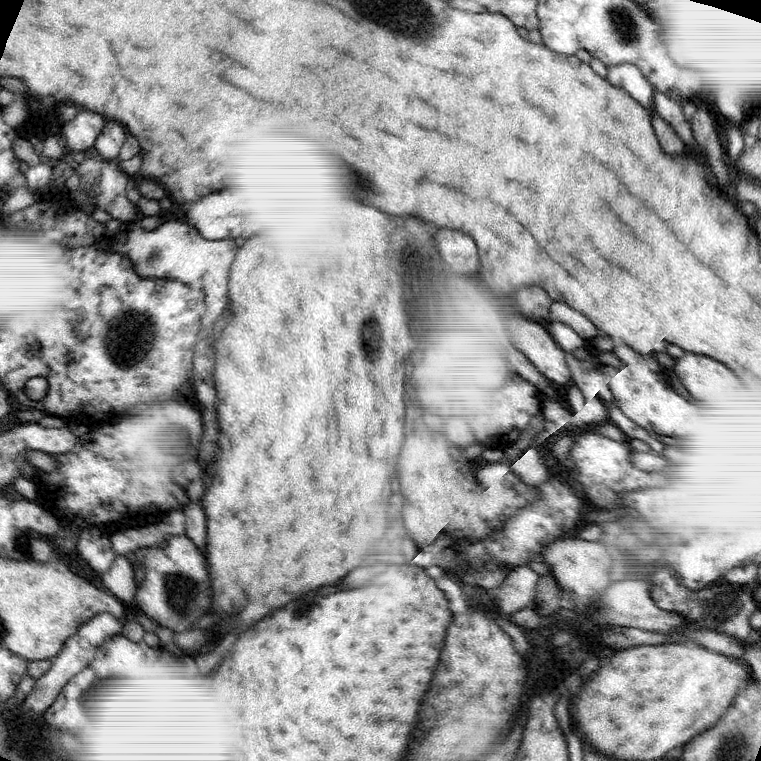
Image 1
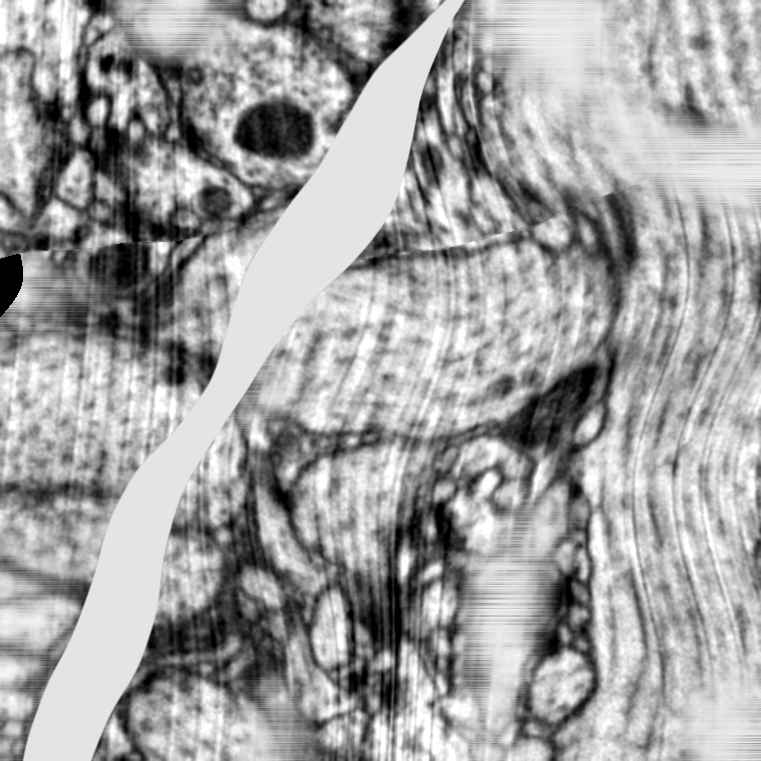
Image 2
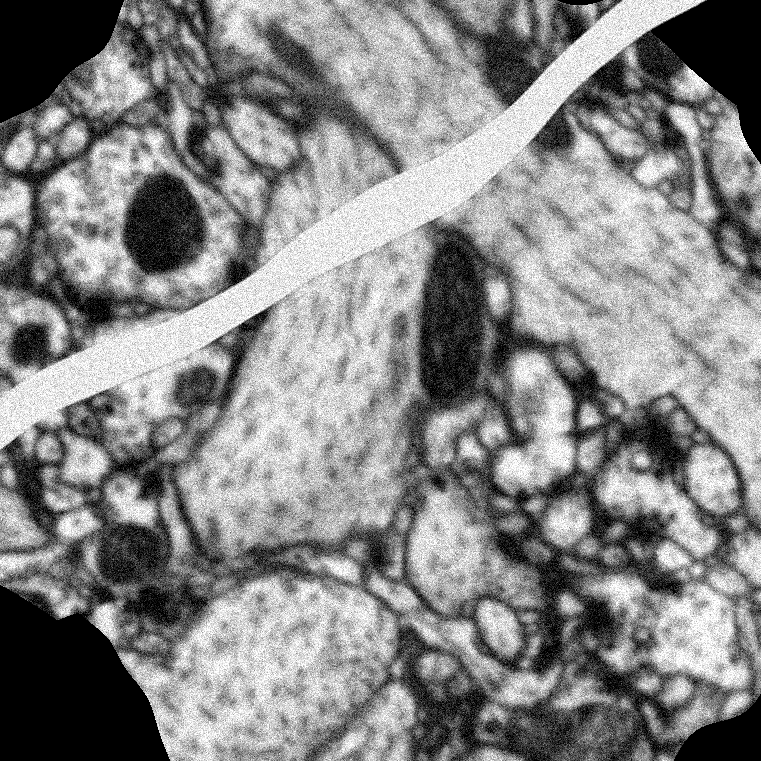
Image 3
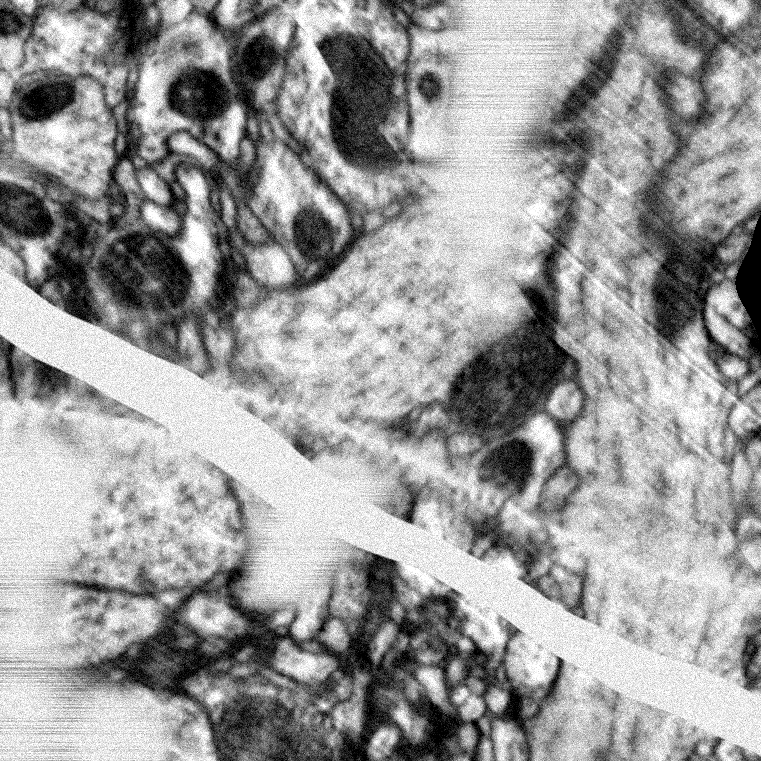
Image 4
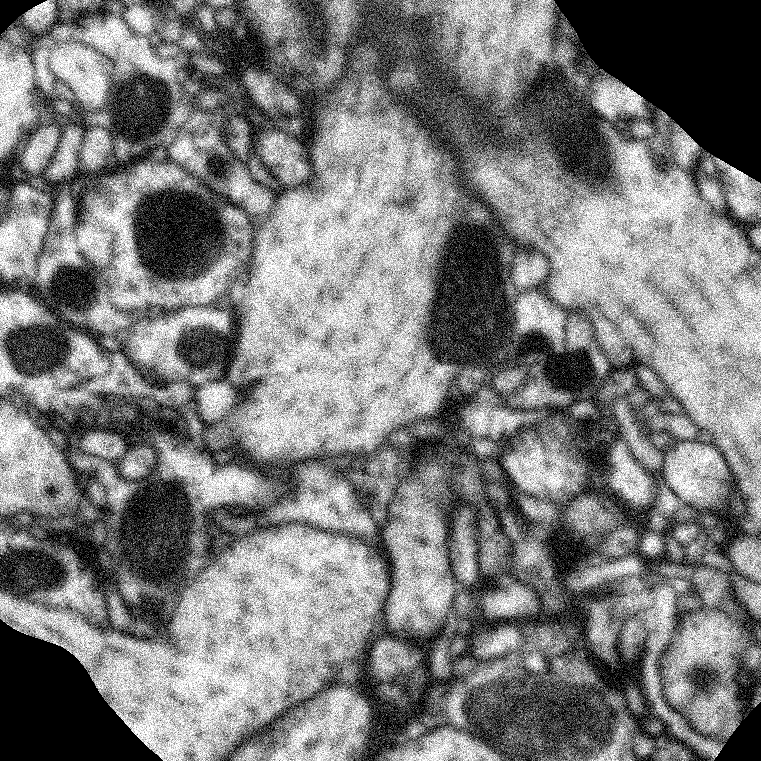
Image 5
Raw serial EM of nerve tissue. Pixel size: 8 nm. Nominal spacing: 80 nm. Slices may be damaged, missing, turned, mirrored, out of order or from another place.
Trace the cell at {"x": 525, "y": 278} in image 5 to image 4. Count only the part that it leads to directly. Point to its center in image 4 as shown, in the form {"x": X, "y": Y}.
{"x": 564, "y": 406}

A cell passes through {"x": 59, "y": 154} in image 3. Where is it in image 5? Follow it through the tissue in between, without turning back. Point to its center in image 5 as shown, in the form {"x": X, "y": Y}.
{"x": 98, "y": 145}

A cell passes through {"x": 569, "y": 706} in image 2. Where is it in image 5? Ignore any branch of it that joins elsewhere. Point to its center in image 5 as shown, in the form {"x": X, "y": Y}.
{"x": 697, "y": 474}

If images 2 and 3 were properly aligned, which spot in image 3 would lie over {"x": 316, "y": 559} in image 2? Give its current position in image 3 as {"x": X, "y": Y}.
{"x": 462, "y": 605}

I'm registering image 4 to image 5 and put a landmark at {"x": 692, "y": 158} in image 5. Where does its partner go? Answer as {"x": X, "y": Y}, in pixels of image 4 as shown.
{"x": 751, "y": 420}

